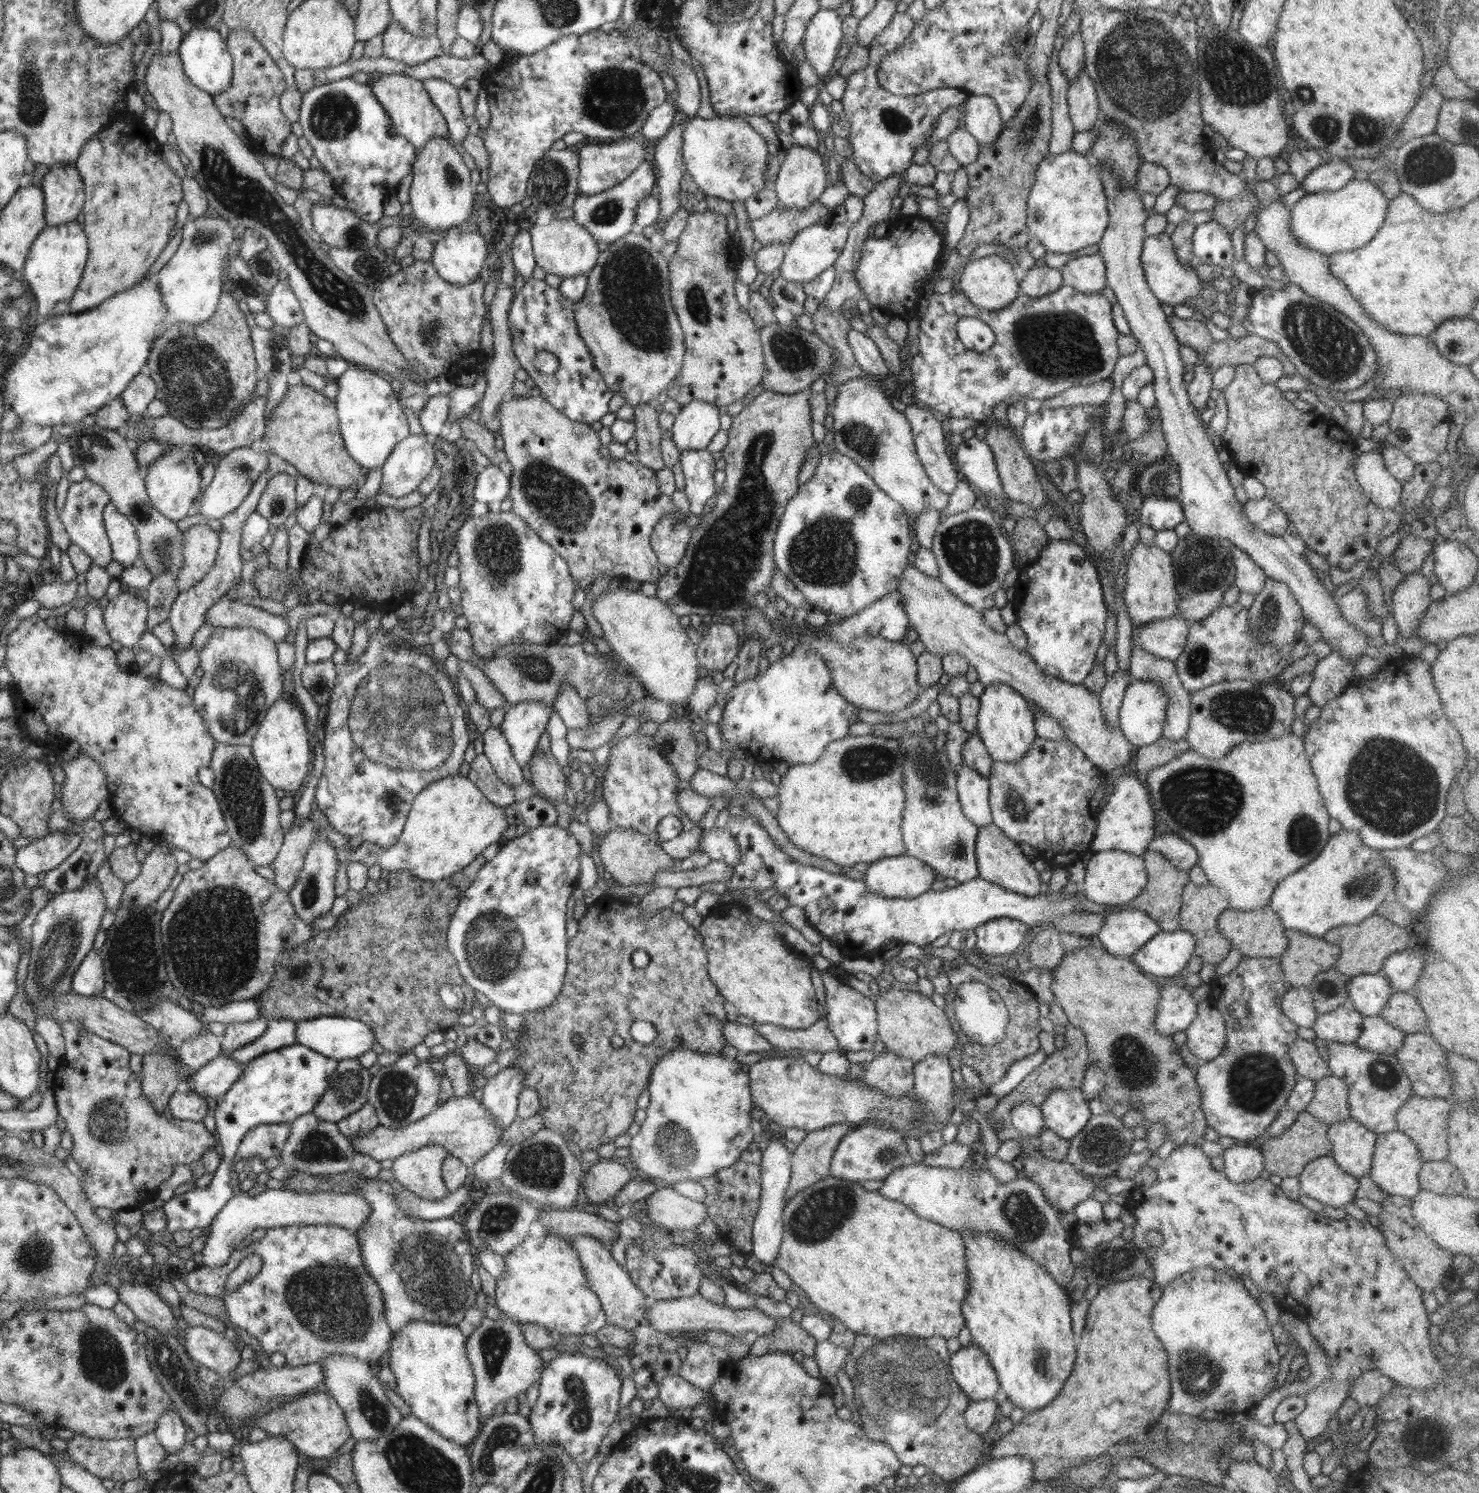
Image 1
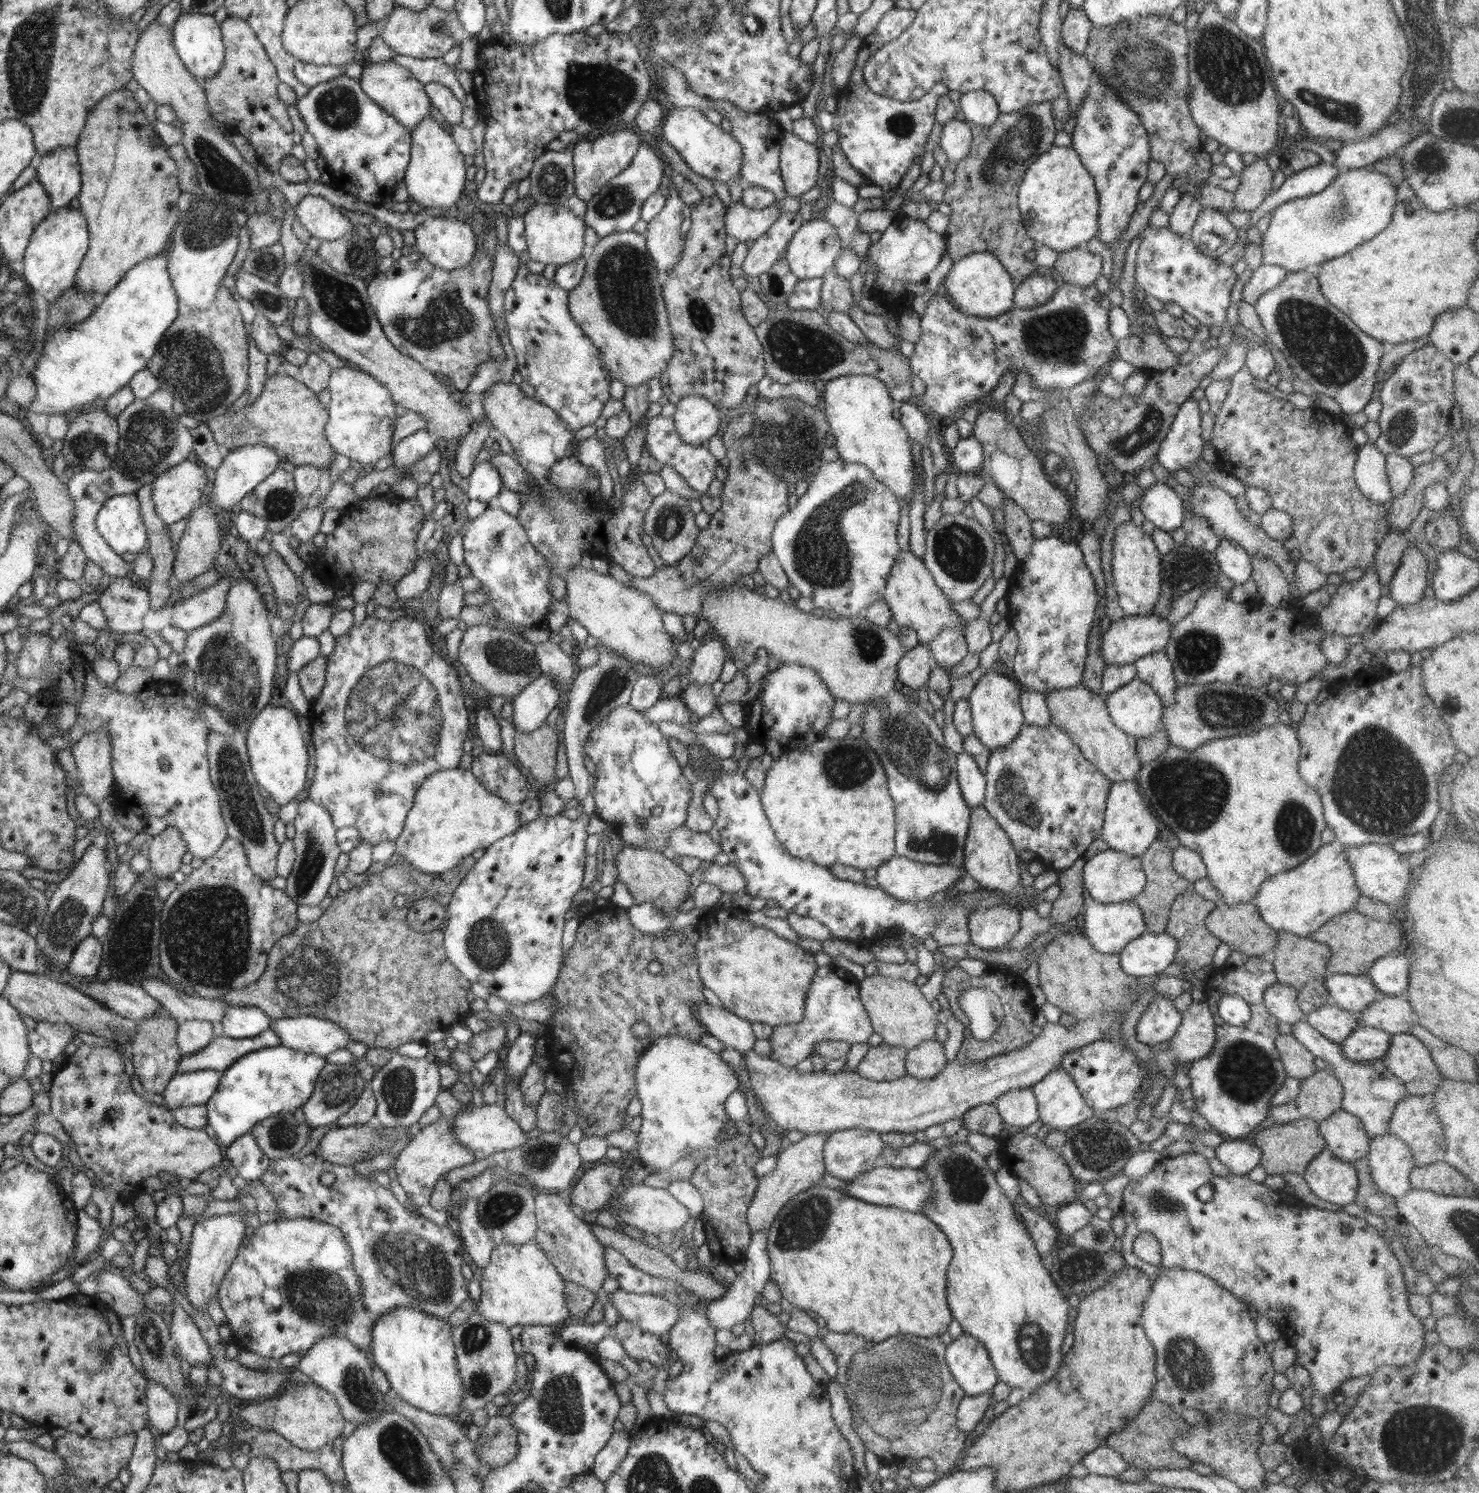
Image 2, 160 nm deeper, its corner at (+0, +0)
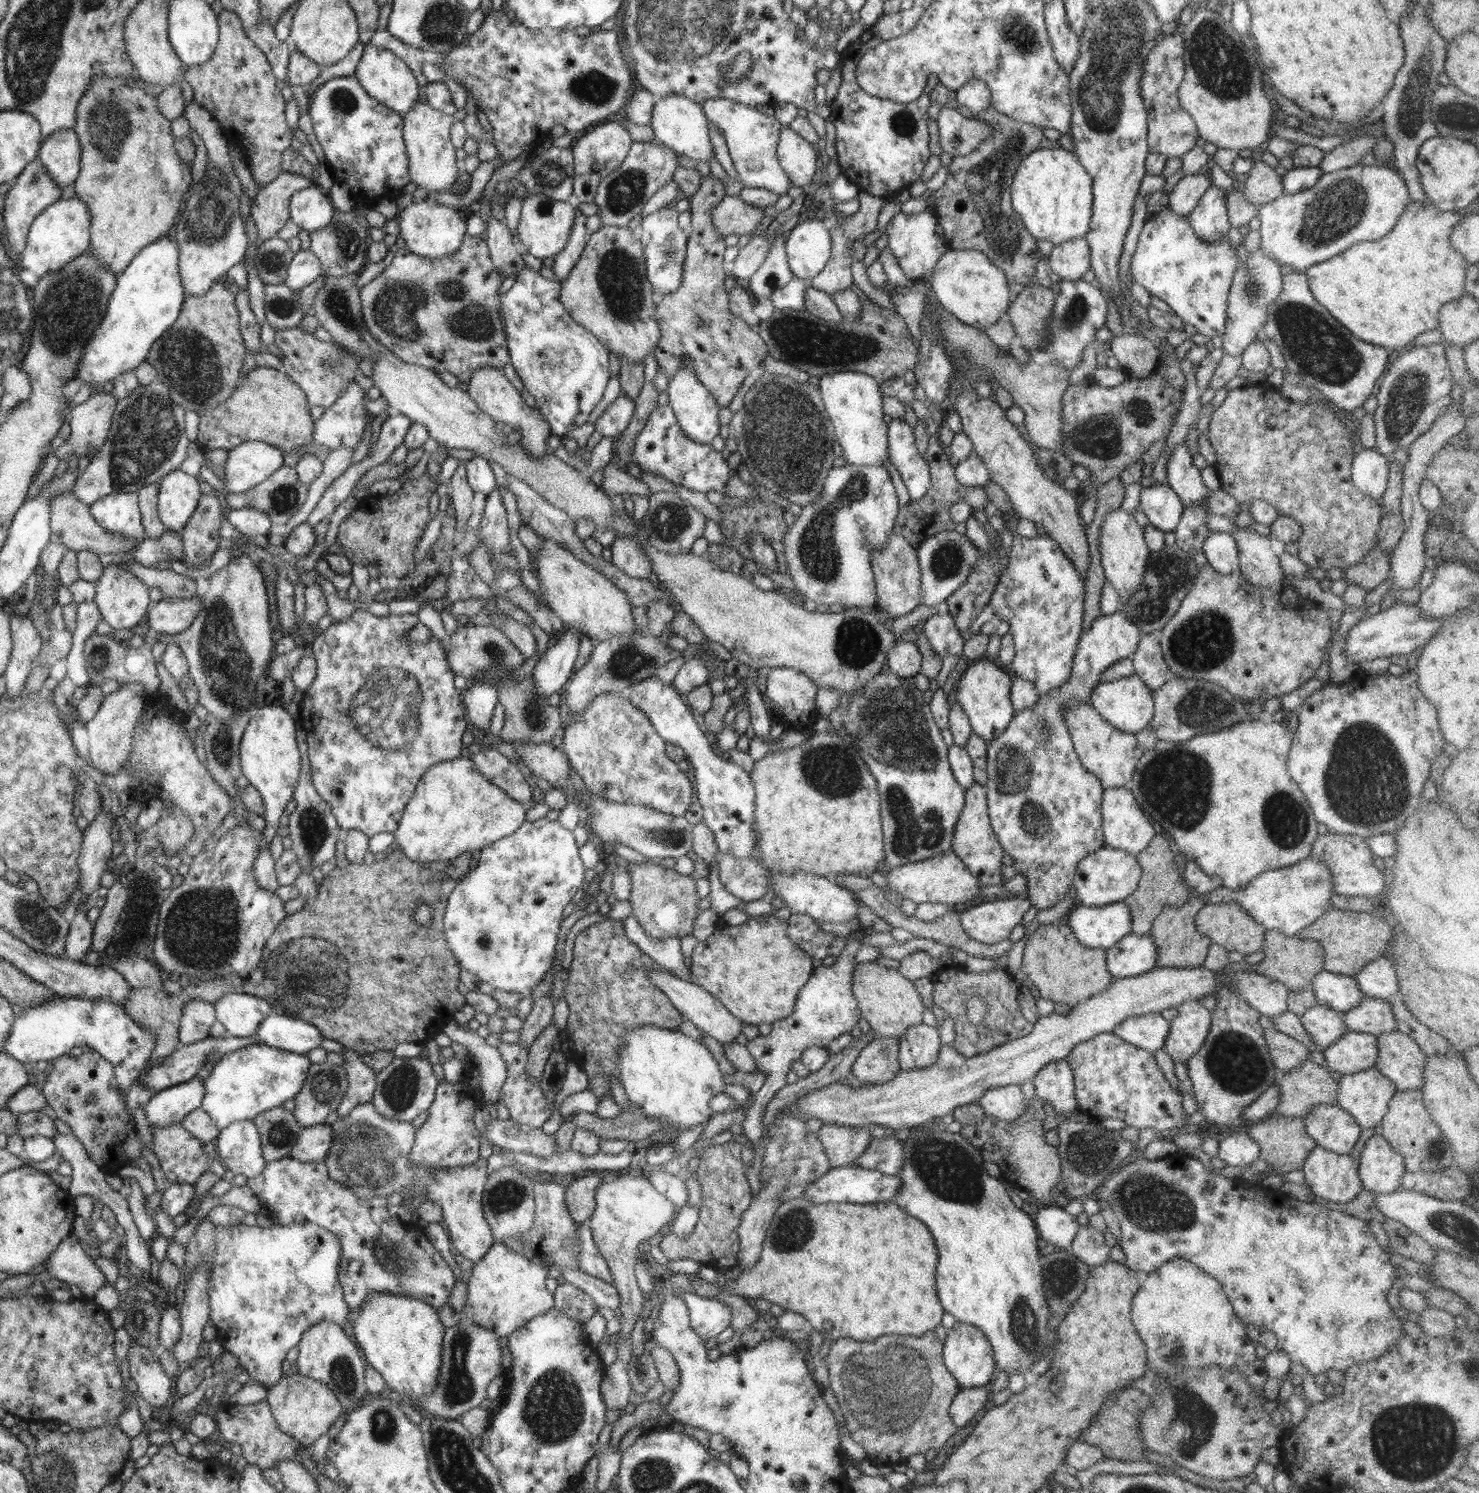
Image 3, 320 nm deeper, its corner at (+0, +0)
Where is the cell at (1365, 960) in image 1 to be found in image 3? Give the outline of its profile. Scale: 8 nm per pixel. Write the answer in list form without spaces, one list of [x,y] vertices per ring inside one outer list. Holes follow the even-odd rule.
[[[1341,910],[1330,916],[1324,915],[1316,922],[1305,926],[1296,936],[1302,939],[1314,939],[1323,948],[1325,964],[1323,968],[1334,974],[1346,974],[1354,977],[1369,962],[1384,956],[1390,948],[1392,922],[1374,913]]]

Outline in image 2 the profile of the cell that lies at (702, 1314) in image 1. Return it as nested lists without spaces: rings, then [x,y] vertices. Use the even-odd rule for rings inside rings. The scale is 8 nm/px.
[[[618,1290],[612,1295],[607,1295],[607,1297],[606,1302],[609,1301],[612,1303],[612,1306],[618,1311],[621,1319],[631,1321],[640,1329],[655,1334],[658,1337],[661,1334],[666,1334],[680,1320],[680,1306],[670,1304],[668,1300],[663,1300],[658,1295],[634,1294]]]

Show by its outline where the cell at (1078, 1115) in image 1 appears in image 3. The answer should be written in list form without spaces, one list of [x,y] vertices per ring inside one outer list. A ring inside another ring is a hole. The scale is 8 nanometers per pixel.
[[[1065,1060],[1049,1062],[1032,1080],[1035,1096],[1046,1100],[1057,1112],[1066,1116],[1080,1113],[1075,1097],[1075,1080],[1072,1069]]]

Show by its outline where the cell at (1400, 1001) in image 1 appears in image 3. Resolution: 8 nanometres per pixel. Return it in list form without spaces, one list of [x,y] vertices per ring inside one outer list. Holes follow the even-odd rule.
[[[1364,997],[1356,1008],[1342,1012],[1348,1030],[1379,1035],[1396,1031],[1392,1005],[1386,999]]]

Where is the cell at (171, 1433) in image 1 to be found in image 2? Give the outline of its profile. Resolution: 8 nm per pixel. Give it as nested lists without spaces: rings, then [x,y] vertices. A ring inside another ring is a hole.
[[[150,1380],[146,1390],[147,1418],[162,1435],[168,1434],[176,1426],[178,1402],[166,1388]]]

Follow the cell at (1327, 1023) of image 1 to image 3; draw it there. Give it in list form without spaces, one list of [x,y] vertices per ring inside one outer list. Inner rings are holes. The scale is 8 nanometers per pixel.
[[[1319,1005],[1306,1010],[1301,1016],[1301,1023],[1319,1050],[1330,1047],[1350,1031],[1343,1021],[1342,1012]]]

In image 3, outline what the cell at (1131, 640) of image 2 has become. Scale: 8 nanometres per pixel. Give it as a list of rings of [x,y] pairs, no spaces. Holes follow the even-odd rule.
[[[1117,611],[1106,616],[1100,615],[1088,630],[1081,632],[1068,680],[1058,688],[1039,694],[1034,706],[1016,711],[1007,729],[998,738],[987,741],[985,789],[990,823],[1005,854],[1014,858],[1015,872],[1026,876],[1028,891],[1025,896],[1039,911],[1050,909],[1064,900],[1073,886],[1078,863],[1087,854],[1102,847],[1104,842],[1101,809],[1105,789],[1100,779],[1088,772],[1078,759],[1063,717],[1065,704],[1075,700],[1088,701],[1102,673],[1113,662],[1130,658],[1136,650],[1140,635],[1143,632],[1125,614]]]

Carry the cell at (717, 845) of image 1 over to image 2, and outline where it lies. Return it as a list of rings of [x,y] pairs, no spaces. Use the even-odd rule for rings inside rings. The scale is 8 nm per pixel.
[[[685,825],[680,830],[670,832],[669,851],[675,858],[694,856],[701,858],[705,864],[712,862],[721,851],[720,843],[714,842],[708,833],[696,833]]]

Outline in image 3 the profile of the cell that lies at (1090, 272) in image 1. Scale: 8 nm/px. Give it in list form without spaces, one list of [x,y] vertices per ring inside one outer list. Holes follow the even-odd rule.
[[[1084,237],[1054,245],[1046,259],[1061,280],[1082,280],[1082,274],[1091,269],[1090,249]]]

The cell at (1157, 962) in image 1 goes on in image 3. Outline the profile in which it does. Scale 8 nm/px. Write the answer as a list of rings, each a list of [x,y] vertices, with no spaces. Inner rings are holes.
[[[1150,934],[1123,936],[1106,950],[1107,969],[1114,977],[1133,977],[1155,968],[1157,946]]]

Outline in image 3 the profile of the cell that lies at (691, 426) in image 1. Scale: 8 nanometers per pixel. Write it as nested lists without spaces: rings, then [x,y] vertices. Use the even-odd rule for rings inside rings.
[[[680,365],[682,368],[668,381],[669,405],[674,411],[678,426],[684,434],[694,442],[711,444],[712,439],[719,435],[721,423],[718,417],[719,404],[710,391],[698,380],[691,365]]]

